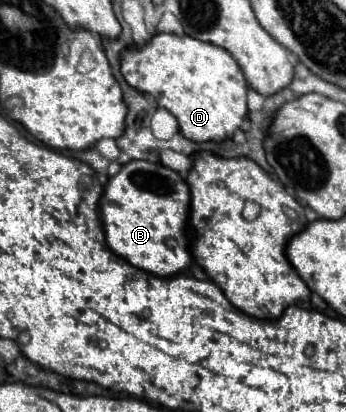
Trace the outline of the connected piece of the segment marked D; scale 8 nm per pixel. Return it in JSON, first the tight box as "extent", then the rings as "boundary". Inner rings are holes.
{"extent":[121,33,249,143],"boundary":[[[157,33],[147,45],[127,49],[121,57],[121,73],[125,81],[131,83],[131,87],[139,89],[141,93],[151,93],[159,107],[171,111],[179,121],[181,133],[195,143],[205,143],[205,141],[221,143],[225,139],[231,139],[233,133],[241,129],[241,123],[249,113],[247,109],[249,85],[237,61],[225,49],[211,43],[203,43],[187,35],[179,37],[171,33]]]}

